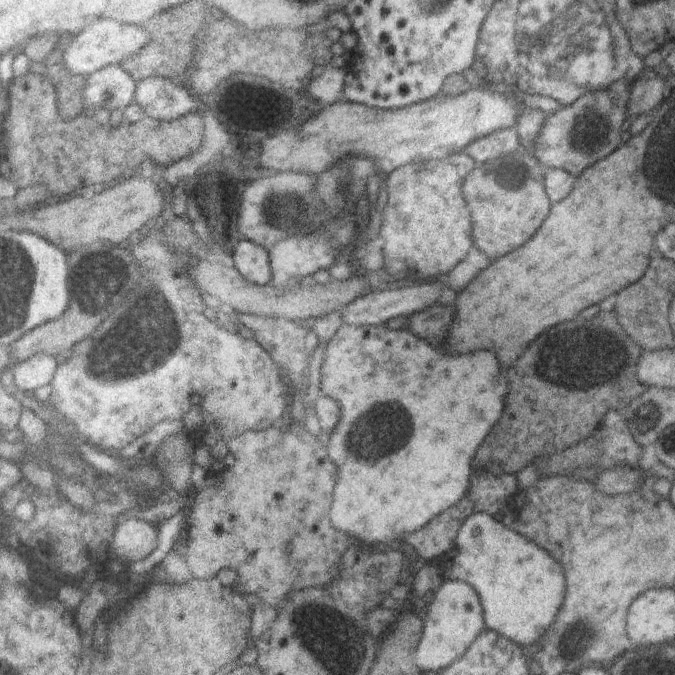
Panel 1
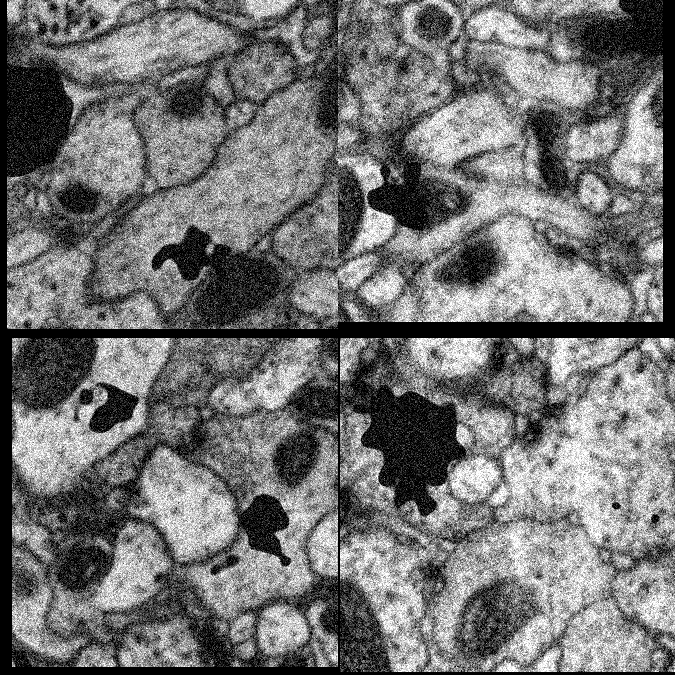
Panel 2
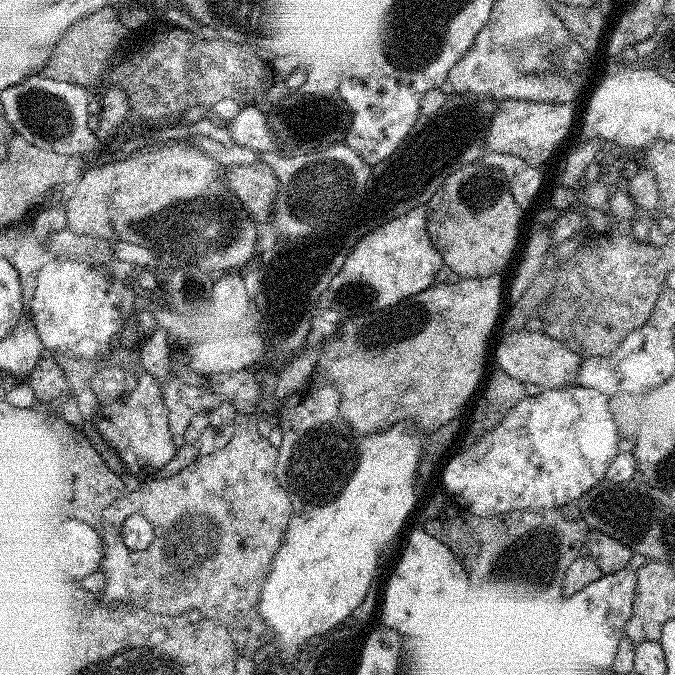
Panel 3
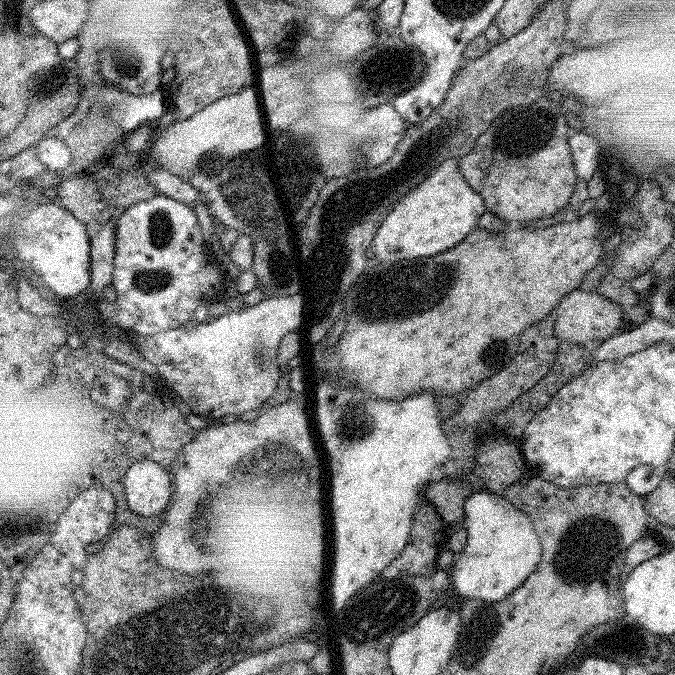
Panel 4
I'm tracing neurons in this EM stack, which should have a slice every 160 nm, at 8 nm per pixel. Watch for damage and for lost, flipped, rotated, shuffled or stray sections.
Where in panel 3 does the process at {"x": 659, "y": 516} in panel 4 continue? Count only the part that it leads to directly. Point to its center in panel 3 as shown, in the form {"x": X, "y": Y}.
{"x": 613, "y": 558}

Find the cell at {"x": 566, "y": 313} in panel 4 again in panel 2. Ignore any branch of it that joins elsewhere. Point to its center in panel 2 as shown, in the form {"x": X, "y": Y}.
{"x": 321, "y": 294}

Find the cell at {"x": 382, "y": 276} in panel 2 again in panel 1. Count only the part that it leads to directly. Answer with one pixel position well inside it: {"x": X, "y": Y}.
{"x": 38, "y": 371}

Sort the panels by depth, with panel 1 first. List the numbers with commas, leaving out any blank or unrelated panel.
1, 2, 3, 4

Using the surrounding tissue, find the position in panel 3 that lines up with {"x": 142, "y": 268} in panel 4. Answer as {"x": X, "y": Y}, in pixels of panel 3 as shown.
{"x": 64, "y": 317}

